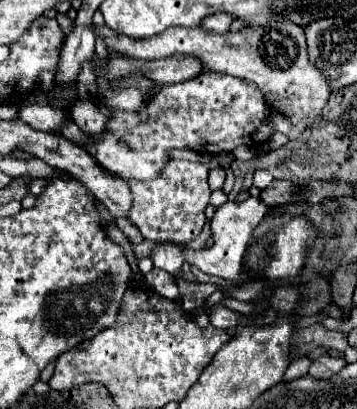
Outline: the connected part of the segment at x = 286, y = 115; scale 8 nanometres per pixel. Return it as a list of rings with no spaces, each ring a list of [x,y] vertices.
[[[273,20],[263,26],[245,26],[237,32],[227,30],[225,34],[207,32],[199,26],[169,28],[163,34],[145,40],[125,40],[117,34],[111,34],[107,26],[93,26],[93,30],[99,32],[109,50],[123,52],[137,60],[155,60],[173,54],[195,54],[203,60],[205,70],[217,70],[247,80],[271,80],[271,84],[261,86],[267,100],[267,112],[271,110],[271,126],[277,132],[287,134],[289,140],[295,140],[305,128],[313,124],[331,94],[327,78],[309,62],[303,26],[297,26],[291,20]]]

